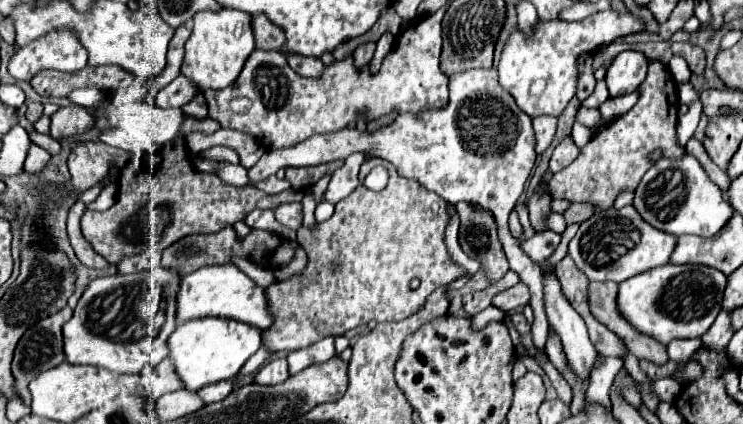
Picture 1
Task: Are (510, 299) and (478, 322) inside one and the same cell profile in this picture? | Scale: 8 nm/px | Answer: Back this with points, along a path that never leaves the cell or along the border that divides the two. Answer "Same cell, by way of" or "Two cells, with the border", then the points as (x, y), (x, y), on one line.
Two cells, with the border (491, 305), (509, 314)

